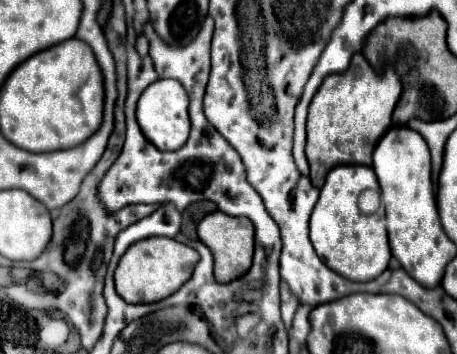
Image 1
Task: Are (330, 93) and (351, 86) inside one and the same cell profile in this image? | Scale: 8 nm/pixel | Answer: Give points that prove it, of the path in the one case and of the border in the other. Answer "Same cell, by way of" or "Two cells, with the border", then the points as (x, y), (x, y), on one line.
Same cell, by way of (340, 93)

